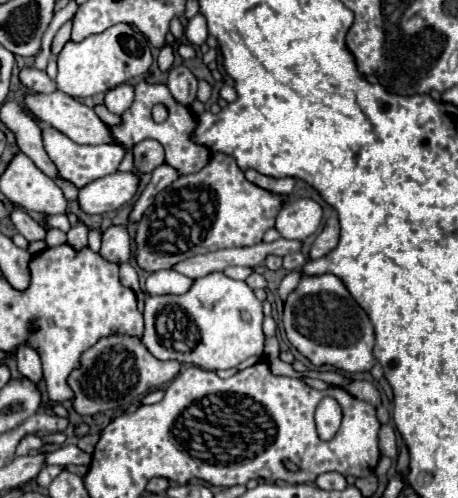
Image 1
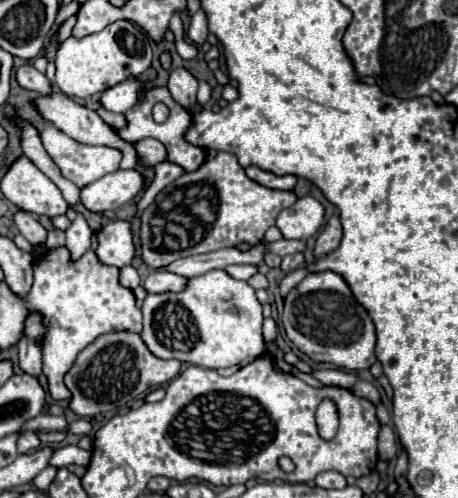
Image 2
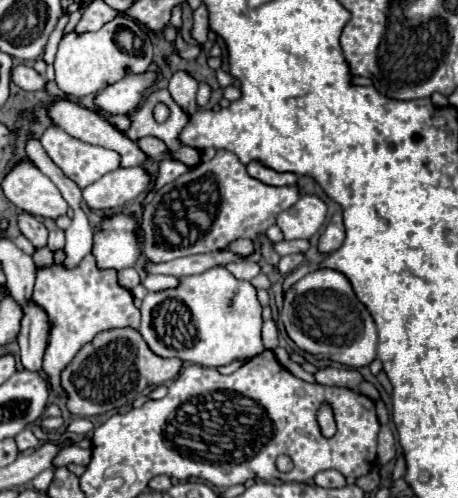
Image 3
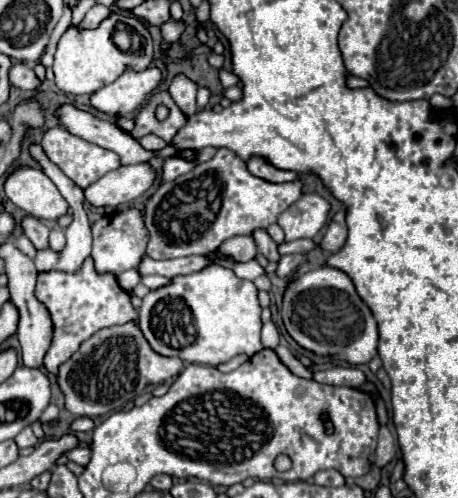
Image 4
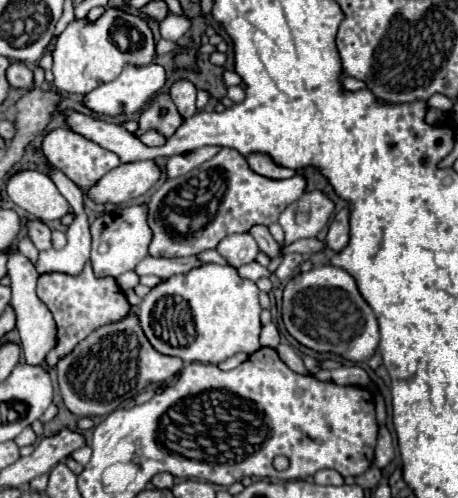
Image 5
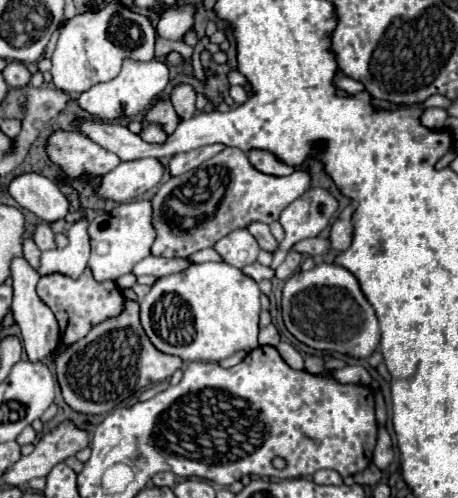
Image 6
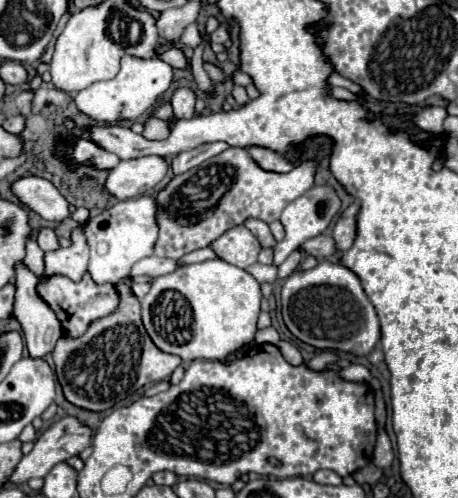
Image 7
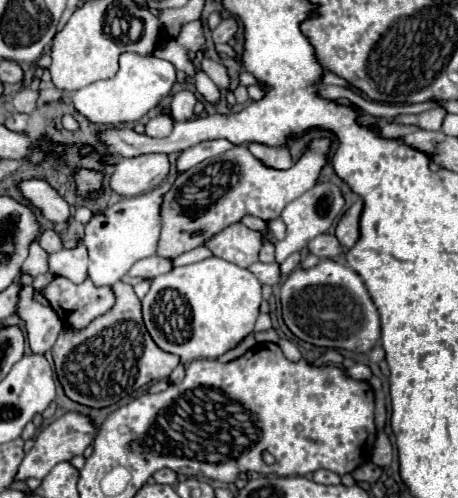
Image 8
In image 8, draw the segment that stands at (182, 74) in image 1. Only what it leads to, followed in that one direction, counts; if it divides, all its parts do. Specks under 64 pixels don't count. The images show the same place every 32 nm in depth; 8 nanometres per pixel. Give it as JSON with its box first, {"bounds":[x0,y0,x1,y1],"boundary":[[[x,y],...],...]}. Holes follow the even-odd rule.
{"bounds":[172,90,196,120],"boundary":[[[180,90],[172,96],[172,118],[174,120],[190,120],[194,116],[194,104],[196,104],[196,96],[190,90]]]}

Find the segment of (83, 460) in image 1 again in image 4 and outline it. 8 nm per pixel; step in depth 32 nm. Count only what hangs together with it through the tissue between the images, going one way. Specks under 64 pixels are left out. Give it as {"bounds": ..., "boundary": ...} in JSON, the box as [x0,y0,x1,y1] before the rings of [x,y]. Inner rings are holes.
{"bounds":[56,448,90,466],"boundary":[[[72,448],[72,452],[64,452],[64,456],[60,456],[60,460],[56,460],[56,464],[68,464],[68,462],[76,462],[86,466],[90,460],[90,448]]]}

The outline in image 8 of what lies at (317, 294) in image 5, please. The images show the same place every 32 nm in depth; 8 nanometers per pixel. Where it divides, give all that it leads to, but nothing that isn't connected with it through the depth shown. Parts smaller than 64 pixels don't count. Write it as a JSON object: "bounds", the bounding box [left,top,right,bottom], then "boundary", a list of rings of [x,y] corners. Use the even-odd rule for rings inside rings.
{"bounds":[280,260,380,352],"boundary":[[[322,260],[310,270],[296,268],[280,290],[282,318],[290,332],[320,348],[370,352],[380,340],[380,318],[362,278],[346,264]]]}

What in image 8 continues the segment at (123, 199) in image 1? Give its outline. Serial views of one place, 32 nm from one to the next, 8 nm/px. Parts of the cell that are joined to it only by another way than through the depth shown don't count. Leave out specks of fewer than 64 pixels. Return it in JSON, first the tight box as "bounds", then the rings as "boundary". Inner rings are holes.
{"bounds":[110,154,170,196],"boundary":[[[146,154],[124,158],[110,176],[110,190],[118,196],[138,196],[154,190],[168,174],[170,162],[166,154]]]}

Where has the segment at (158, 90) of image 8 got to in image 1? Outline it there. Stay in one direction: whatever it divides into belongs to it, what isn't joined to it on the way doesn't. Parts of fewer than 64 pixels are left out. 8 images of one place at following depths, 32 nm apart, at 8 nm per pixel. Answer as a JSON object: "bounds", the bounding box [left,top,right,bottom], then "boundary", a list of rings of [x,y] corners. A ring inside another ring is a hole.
{"bounds":[104,84,134,114],"boundary":[[[120,84],[120,86],[106,92],[104,104],[110,112],[122,114],[132,106],[132,100],[134,100],[134,88],[130,84]]]}

